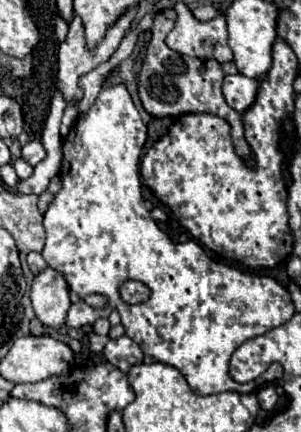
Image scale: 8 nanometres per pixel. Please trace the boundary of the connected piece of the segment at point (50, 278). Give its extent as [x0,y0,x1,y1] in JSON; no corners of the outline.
[32,269,70,329]

